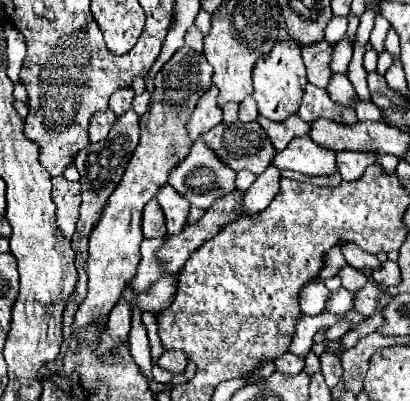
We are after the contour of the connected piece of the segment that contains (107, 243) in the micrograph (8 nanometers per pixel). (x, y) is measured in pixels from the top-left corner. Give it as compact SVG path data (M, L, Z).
M182 46L156 74L154 86L150 112L140 120L144 126L140 126L138 148L134 150L134 156L130 158L118 188L108 198L100 224L96 224L92 236L89 236L89 257L86 260L88 293L76 312L74 330L80 330L80 326L86 326L90 320L106 324L108 312L116 306L122 290L134 278L136 266L140 262L140 242L144 240L140 232L142 208L148 200L154 198L160 184L166 184L170 170L190 152L192 140L186 132L186 120L192 114L198 98L212 86L212 66L202 52L194 52L190 46Z

